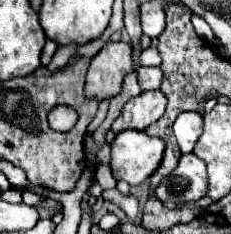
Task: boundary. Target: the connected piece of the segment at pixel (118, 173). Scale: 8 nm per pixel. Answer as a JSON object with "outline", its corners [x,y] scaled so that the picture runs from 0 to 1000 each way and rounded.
{"outline":[[[554,551],[511,568],[485,611],[485,748],[502,774],[606,791],[684,722],[710,628],[701,594],[649,585],[623,560]]]}

